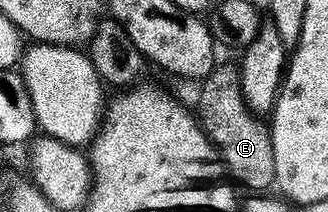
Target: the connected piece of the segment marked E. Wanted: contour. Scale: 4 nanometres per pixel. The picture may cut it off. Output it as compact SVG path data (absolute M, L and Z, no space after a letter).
M214 65L213 69L205 75L200 86L201 95L197 98L195 117L200 122L205 135L213 141L213 147L217 149L224 173L229 173L238 187L246 186L246 191L268 191L274 185L276 176L270 127L250 111L248 104L244 102L238 71L233 66Z

